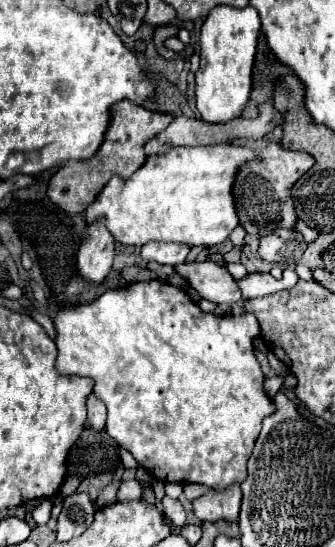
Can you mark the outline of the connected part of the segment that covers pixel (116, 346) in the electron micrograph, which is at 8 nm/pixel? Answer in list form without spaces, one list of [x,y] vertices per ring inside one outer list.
[[[148,280],[148,282],[138,282],[132,286],[126,286],[122,290],[108,290],[104,292],[98,300],[92,304],[76,306],[76,308],[60,308],[60,312],[54,318],[54,326],[58,330],[56,336],[56,346],[58,346],[58,358],[56,358],[56,370],[60,374],[78,374],[78,376],[88,376],[94,380],[94,394],[106,404],[108,408],[108,422],[106,422],[106,432],[122,446],[126,448],[136,462],[146,468],[154,478],[166,480],[166,482],[198,482],[206,484],[214,490],[222,490],[234,482],[242,482],[246,478],[246,462],[252,454],[254,440],[258,438],[262,430],[262,420],[274,412],[272,400],[262,392],[262,382],[264,374],[260,370],[260,364],[254,356],[252,350],[252,340],[254,336],[260,334],[258,322],[254,320],[252,314],[244,314],[244,298],[234,306],[232,318],[222,318],[214,314],[204,314],[200,308],[178,288],[170,284],[162,284],[158,280]]]

